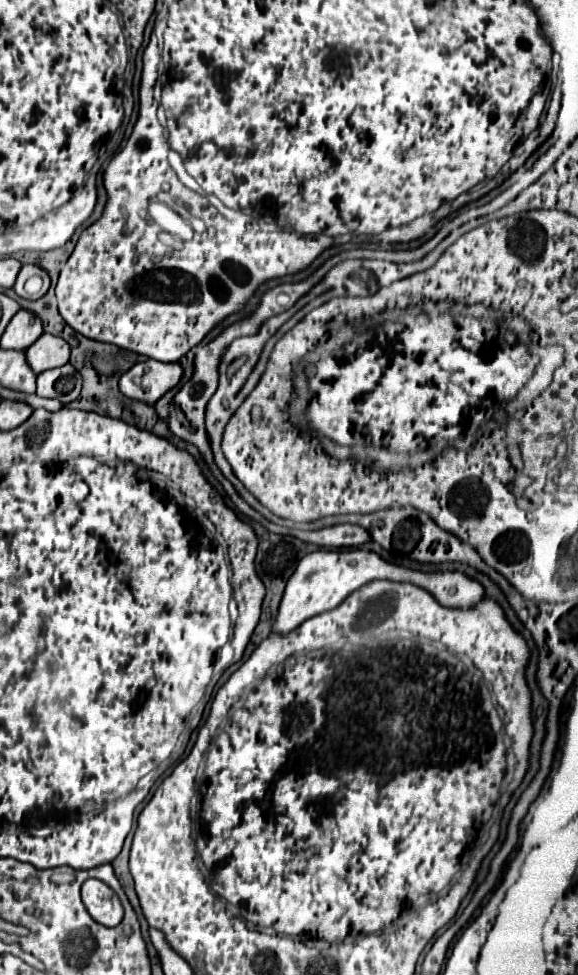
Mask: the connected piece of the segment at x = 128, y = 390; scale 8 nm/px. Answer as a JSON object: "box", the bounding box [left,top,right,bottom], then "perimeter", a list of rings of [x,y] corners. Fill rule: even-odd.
{"box":[119,359,183,405],"perimeter":[[[147,359],[133,365],[127,373],[121,375],[119,391],[129,399],[153,405],[179,383],[181,373],[183,369],[177,363],[161,363],[155,359]]]}

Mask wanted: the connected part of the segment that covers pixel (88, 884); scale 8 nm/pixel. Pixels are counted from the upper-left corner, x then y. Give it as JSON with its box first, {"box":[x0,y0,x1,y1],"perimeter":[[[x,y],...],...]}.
{"box":[81,879,123,927],"perimeter":[[[87,879],[81,887],[81,899],[83,899],[89,915],[97,923],[101,923],[105,927],[117,927],[121,923],[123,907],[119,903],[119,897],[103,881]]]}

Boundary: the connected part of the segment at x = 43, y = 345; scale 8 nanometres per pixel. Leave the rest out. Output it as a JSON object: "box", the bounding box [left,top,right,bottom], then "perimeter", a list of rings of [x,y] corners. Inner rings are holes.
{"box":[27,333,69,373],"perimeter":[[[43,333],[27,351],[27,363],[33,373],[43,373],[53,367],[61,367],[69,361],[69,345],[65,339]]]}

